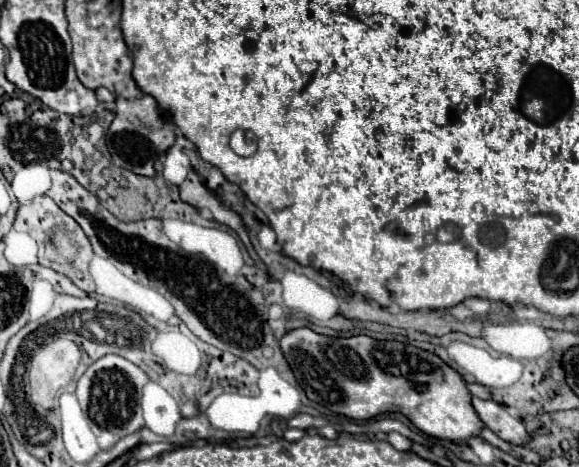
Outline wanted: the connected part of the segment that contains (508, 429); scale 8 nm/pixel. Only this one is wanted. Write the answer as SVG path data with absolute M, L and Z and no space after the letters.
M473 397L473 409L477 411L479 419L493 431L497 433L503 441L515 443L515 445L525 445L527 443L527 431L525 425L521 425L519 419L511 417L497 401L493 399L479 399Z

